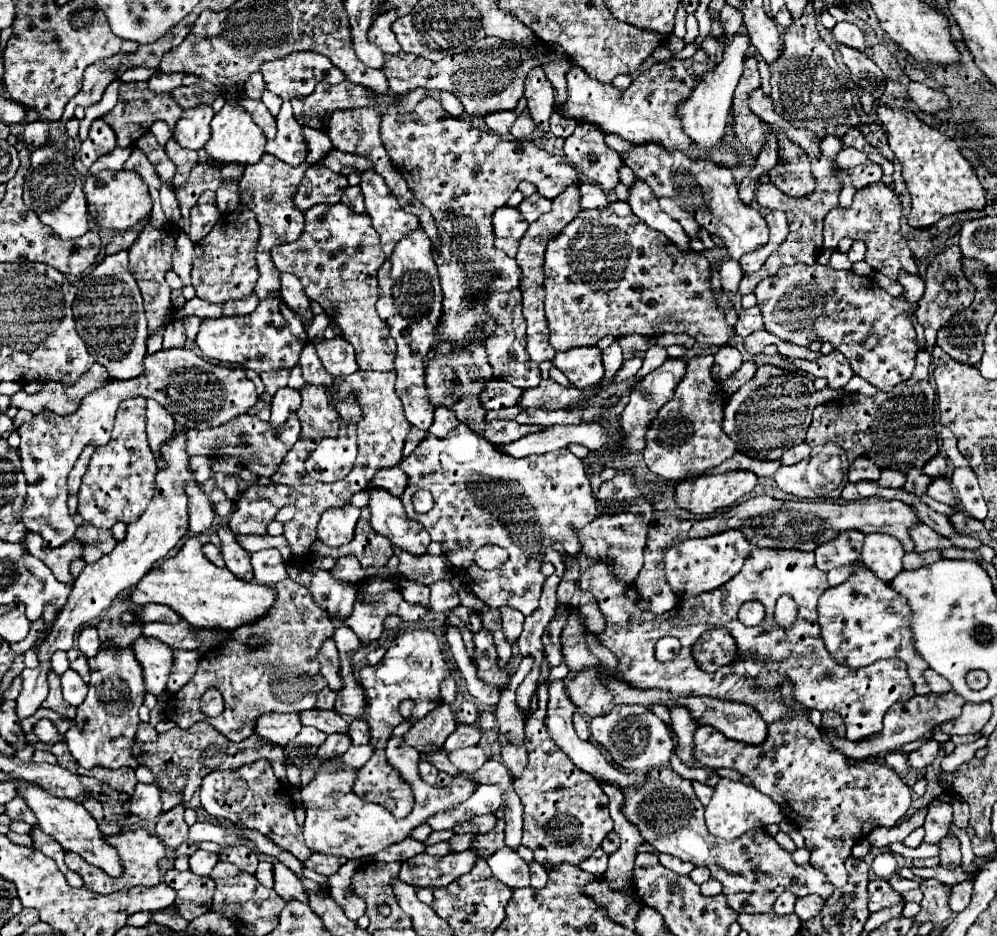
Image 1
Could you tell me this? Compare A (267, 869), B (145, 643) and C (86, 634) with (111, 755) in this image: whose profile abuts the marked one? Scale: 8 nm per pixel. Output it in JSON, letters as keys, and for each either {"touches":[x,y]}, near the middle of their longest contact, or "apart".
{"A":"apart","B":{"touches":[141,668]},"C":{"touches":[96,653]}}

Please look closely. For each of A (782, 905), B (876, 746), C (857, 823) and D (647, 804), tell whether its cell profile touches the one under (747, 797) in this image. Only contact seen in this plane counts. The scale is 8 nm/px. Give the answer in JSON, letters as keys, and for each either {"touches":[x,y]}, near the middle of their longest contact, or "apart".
{"A":"apart","B":"apart","C":{"touches":[770,798]},"D":{"touches":[721,837]}}

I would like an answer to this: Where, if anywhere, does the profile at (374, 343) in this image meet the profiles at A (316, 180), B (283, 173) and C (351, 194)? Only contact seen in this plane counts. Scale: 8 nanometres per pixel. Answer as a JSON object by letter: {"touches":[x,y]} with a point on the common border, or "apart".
{"A":{"touches":[322,203]},"B":{"touches":[284,244]},"C":{"touches":[352,208]}}

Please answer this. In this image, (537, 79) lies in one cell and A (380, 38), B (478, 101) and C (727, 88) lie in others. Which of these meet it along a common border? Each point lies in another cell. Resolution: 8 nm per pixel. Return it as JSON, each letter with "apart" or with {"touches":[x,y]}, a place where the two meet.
{"A":"apart","B":{"touches":[549,82]},"C":"apart"}

